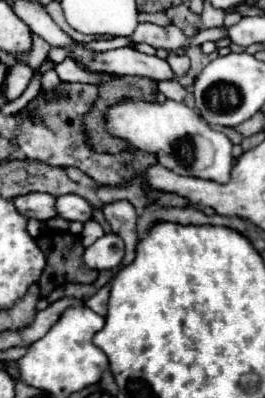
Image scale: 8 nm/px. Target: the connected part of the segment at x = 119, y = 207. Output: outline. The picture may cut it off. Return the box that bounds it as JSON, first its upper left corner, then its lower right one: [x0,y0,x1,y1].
[102,202,138,268]

